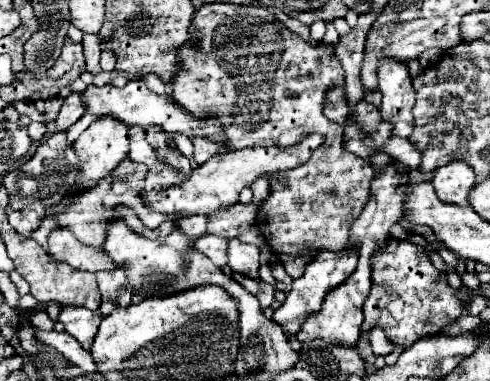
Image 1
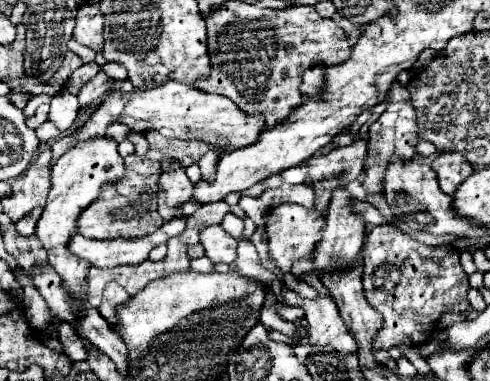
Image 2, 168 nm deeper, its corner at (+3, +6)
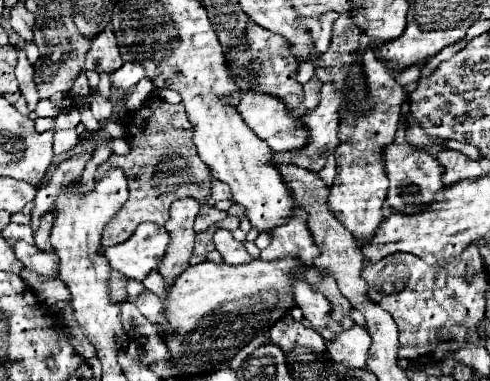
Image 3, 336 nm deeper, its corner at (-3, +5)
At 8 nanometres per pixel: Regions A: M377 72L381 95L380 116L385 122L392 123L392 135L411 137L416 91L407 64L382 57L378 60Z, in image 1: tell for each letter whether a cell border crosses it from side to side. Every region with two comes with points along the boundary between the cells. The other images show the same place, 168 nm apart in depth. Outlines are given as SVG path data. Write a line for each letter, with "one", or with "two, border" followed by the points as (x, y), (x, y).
A: one

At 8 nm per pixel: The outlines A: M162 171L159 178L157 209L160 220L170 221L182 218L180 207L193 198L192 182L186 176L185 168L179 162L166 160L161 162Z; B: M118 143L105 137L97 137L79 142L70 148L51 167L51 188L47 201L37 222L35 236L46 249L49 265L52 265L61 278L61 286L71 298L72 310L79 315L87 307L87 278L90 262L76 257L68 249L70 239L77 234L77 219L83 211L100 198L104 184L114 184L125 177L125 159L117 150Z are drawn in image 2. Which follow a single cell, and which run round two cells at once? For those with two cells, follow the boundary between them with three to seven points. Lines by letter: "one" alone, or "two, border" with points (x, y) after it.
A: one
B: one

